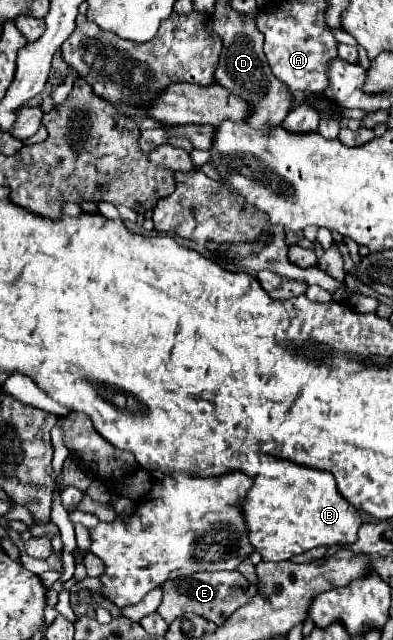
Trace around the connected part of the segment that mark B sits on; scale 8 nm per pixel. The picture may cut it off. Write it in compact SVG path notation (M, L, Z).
M266 455L262 459L262 465L266 465L266 471L258 473L254 477L254 485L248 491L246 501L244 501L244 519L246 519L246 525L250 529L250 535L248 535L250 543L262 555L264 561L286 561L294 555L306 553L306 551L320 547L320 545L324 545L324 547L332 547L332 545L348 547L356 541L356 533L362 525L358 509L352 507L338 493L336 481L328 471L304 467L304 465L284 461L278 457L270 457L270 455Z

